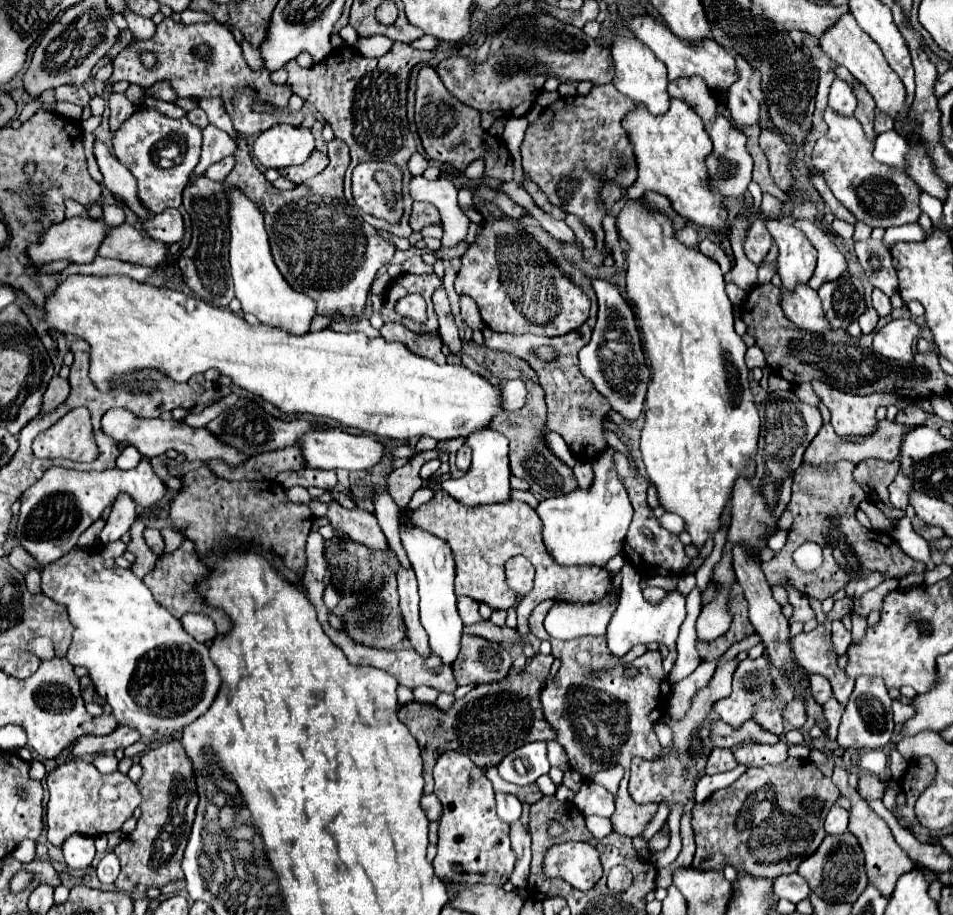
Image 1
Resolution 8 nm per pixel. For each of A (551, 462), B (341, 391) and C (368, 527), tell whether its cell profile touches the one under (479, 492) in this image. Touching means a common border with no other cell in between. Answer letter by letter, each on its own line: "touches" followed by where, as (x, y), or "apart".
A: touches (499, 432)
B: touches (476, 430)
C: apart

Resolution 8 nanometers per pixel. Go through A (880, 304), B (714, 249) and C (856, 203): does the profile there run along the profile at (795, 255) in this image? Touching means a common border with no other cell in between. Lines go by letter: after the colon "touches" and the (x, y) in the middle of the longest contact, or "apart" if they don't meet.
A: apart
B: apart
C: apart

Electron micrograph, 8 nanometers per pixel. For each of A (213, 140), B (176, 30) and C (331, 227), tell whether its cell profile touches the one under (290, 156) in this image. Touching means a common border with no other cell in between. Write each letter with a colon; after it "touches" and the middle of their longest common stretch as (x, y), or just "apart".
A: apart
B: touches (276, 124)
C: touches (252, 155)

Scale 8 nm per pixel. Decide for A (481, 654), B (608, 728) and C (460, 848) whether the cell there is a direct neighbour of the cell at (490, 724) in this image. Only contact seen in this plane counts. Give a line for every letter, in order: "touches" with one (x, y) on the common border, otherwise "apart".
A: touches (495, 680)
B: touches (544, 716)
C: touches (459, 752)

